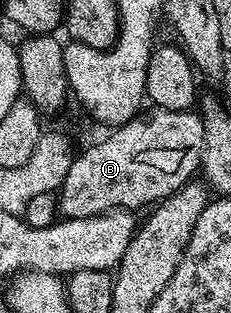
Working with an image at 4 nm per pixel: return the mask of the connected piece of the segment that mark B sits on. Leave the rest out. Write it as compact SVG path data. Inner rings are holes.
M147 107L132 121L112 128L108 133L111 133L108 137L101 138L96 145L89 146L84 153L76 156L69 167L69 175L65 175L63 186L57 190L58 212L64 218L85 219L107 213L110 209L137 211L141 205L154 206L192 180L203 160L203 118L191 109L169 111Z

